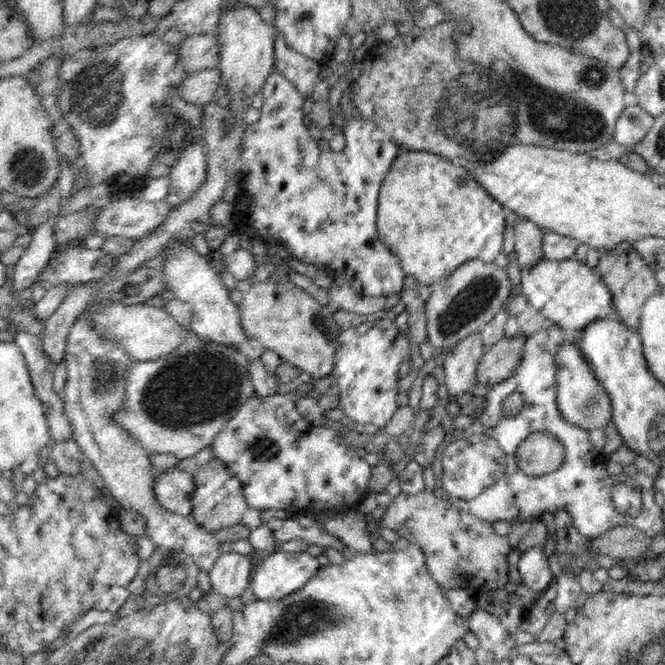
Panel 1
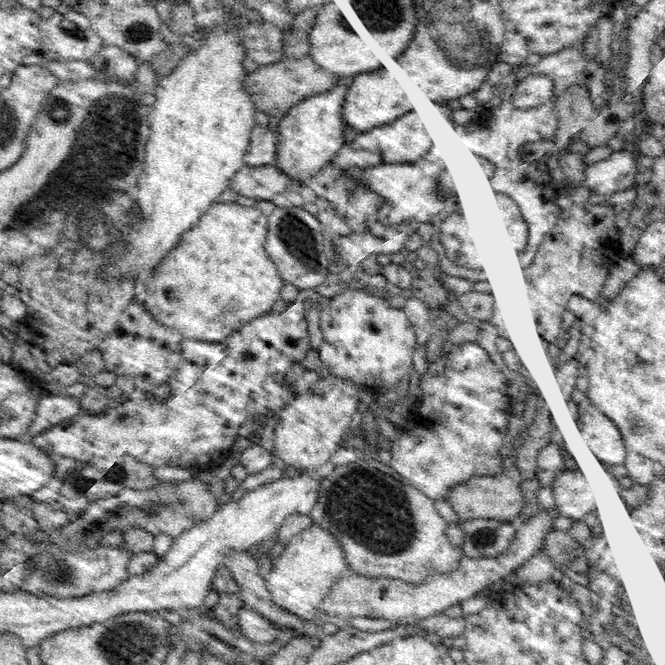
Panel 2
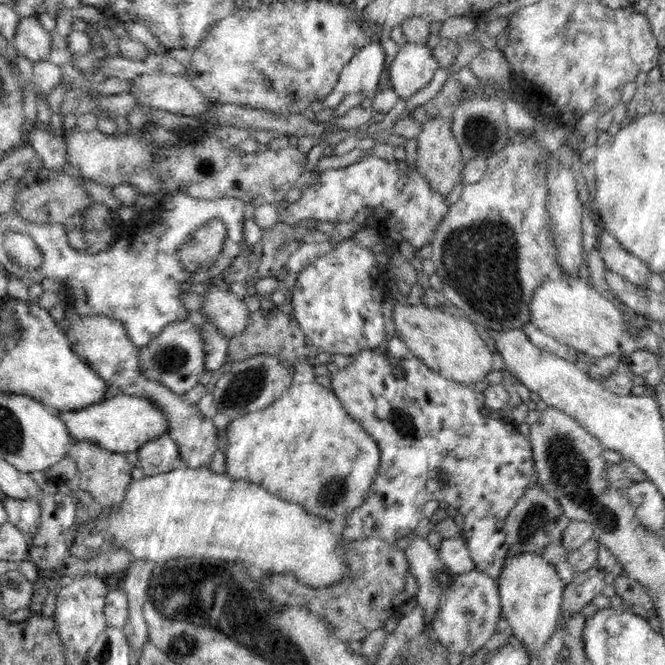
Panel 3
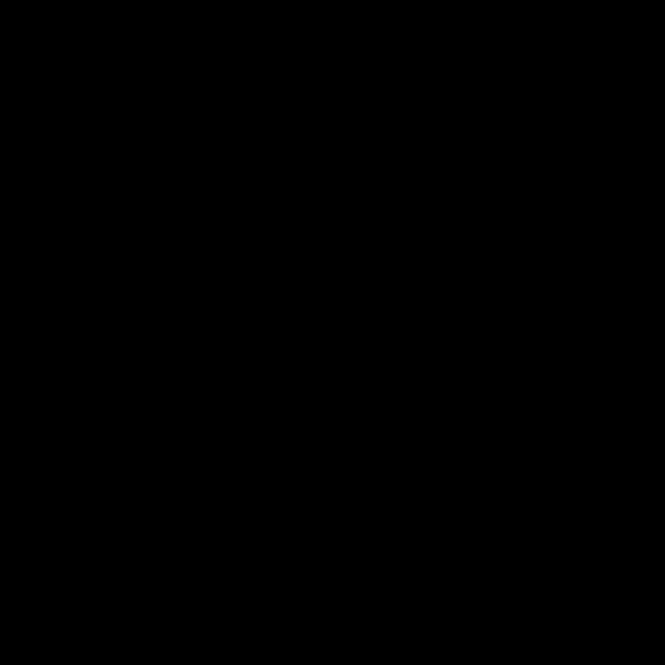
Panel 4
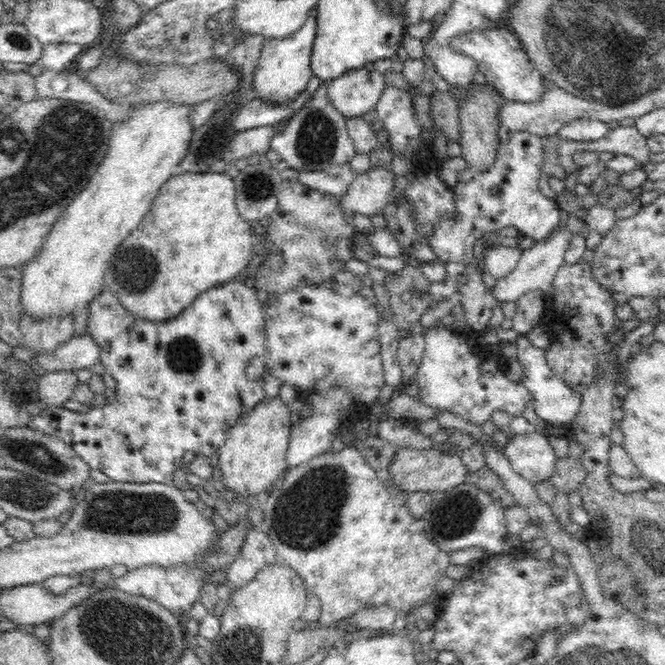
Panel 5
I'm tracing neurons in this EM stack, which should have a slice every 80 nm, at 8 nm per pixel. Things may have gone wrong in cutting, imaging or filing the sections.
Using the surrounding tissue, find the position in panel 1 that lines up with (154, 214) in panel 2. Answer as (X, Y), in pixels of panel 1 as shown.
(491, 159)

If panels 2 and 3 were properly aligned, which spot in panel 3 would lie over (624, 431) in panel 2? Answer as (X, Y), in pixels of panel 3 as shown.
(351, 57)

